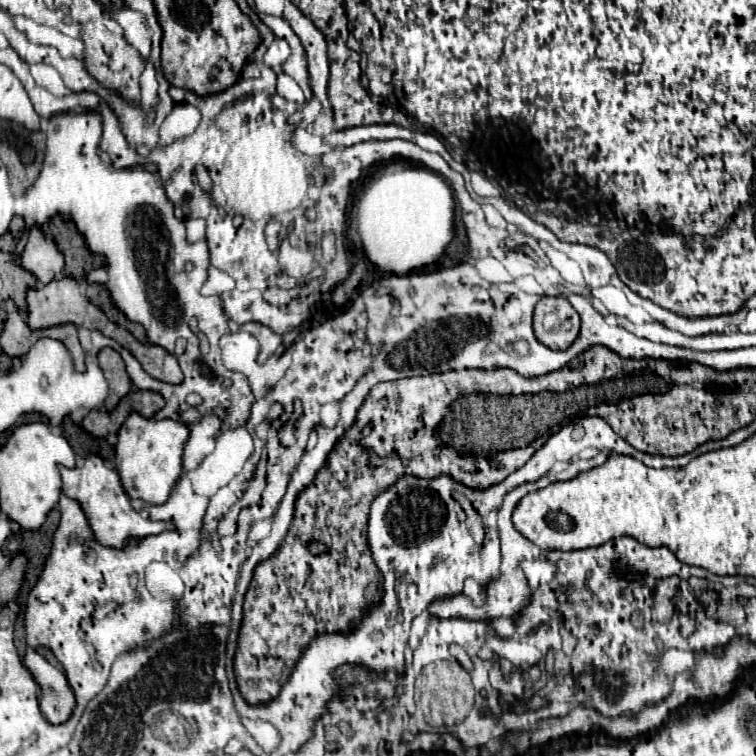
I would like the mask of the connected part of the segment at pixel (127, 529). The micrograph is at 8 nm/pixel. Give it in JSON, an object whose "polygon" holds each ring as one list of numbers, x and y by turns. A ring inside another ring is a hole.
{"polygon":[[89,454,83,466,75,466,75,468,63,466,61,478,63,478,63,492,69,498,79,498,79,502,83,502,83,510,87,510,87,518,91,522,95,538,99,538,99,542,107,546,123,546,127,536,149,536,171,530,169,522,153,522,141,518,141,514,133,510,129,496,121,488,117,472,113,468,107,468,105,462,95,454]]}

